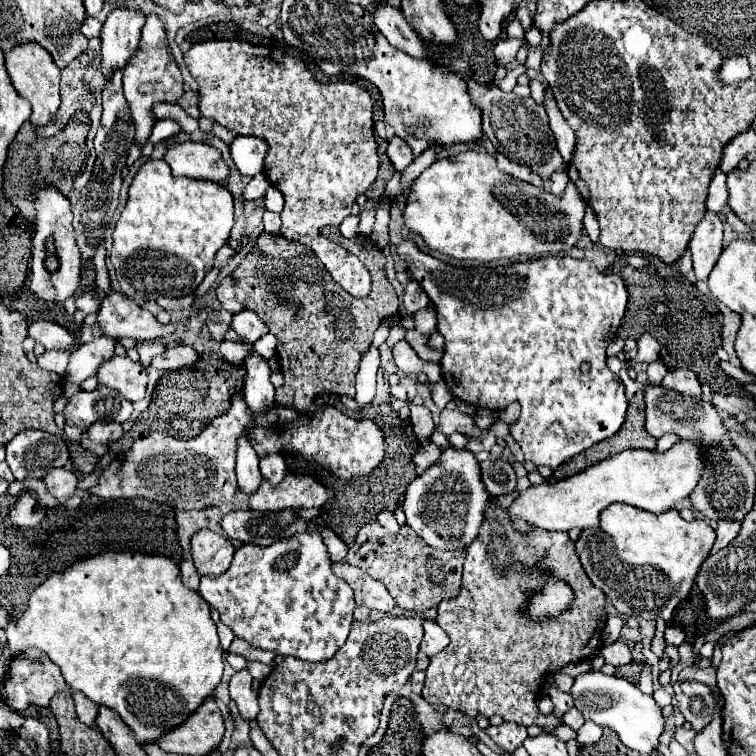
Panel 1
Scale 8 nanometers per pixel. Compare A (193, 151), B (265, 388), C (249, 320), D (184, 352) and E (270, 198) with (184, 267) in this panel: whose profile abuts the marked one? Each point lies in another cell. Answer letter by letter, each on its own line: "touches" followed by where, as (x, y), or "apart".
A: touches (191, 177)
B: apart
C: apart
D: apart
E: apart

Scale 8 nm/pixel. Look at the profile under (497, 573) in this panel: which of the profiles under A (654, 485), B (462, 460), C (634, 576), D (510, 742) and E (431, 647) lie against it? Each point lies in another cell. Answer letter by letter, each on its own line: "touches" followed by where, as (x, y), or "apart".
A: touches (531, 532)
B: touches (481, 524)
C: touches (587, 574)
D: touches (516, 722)
E: touches (445, 632)

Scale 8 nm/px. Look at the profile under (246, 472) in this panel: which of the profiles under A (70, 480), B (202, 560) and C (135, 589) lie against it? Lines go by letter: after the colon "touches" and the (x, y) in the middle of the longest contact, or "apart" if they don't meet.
A: apart
B: apart
C: apart

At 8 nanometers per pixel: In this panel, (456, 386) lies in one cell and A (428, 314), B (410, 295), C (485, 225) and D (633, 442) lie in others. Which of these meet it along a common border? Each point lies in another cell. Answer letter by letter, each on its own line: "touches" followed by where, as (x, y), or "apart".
A: touches (436, 315)
B: touches (423, 290)
C: touches (550, 254)
D: touches (598, 442)

